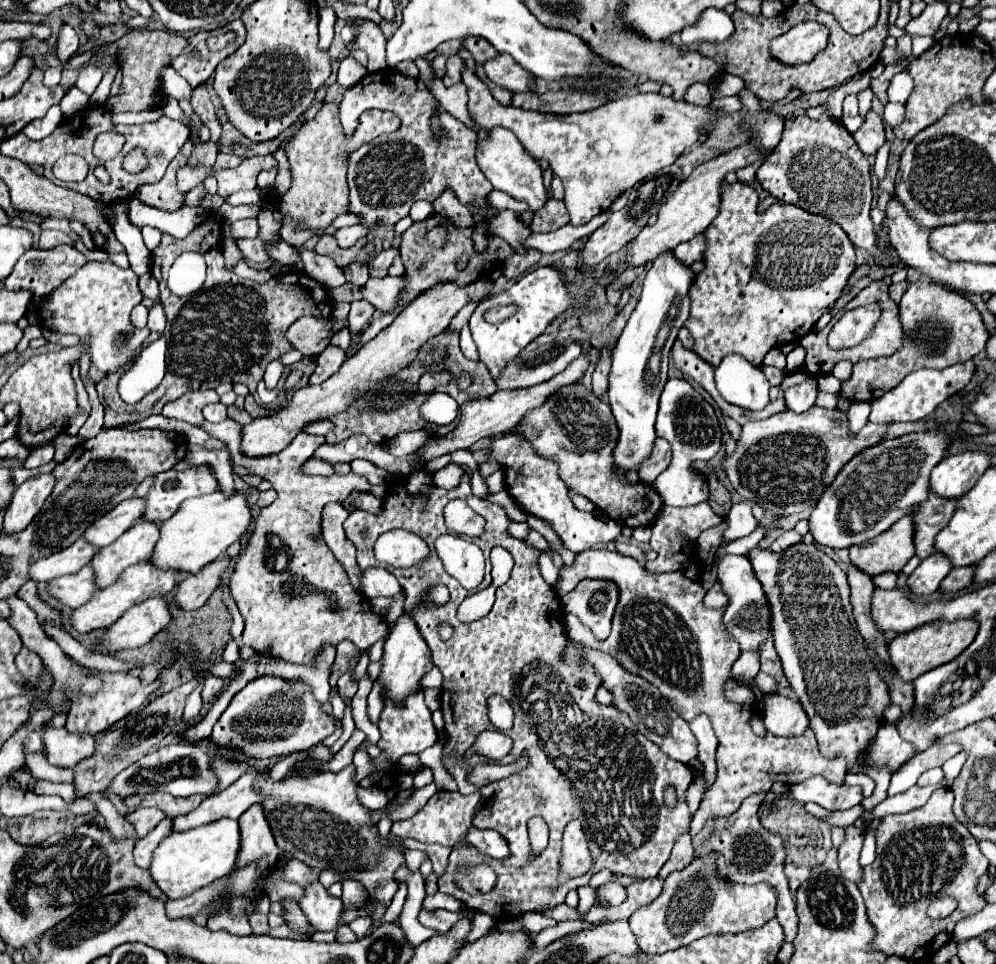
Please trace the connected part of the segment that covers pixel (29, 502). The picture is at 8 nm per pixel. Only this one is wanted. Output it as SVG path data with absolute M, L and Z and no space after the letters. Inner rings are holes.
M42 474L36 476L22 486L16 488L12 502L8 506L8 516L4 516L4 532L2 534L16 534L24 530L32 518L40 512L42 504L50 496L54 488L54 478L52 474Z

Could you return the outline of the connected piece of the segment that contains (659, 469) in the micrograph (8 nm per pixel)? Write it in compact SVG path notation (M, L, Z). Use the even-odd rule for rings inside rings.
M658 438L656 444L652 446L652 456L648 460L644 460L644 468L640 468L638 476L642 482L654 482L658 474L662 474L668 464L670 464L672 452L670 452L670 444L664 438Z

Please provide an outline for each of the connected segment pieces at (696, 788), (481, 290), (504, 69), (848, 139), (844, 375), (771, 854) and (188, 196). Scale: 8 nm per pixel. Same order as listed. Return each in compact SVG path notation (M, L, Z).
M698 775L690 785L686 794L686 802L690 808L691 815L693 816L699 808L700 801L704 794L705 780L702 775Z
M480 278L474 284L464 286L464 288L456 286L454 282L446 282L446 284L432 286L428 292L422 292L404 312L398 314L398 318L388 328L384 328L376 338L372 338L364 348L360 348L356 356L348 358L342 364L342 368L336 374L332 374L324 384L304 386L296 390L292 400L280 412L272 416L264 416L264 418L254 418L250 424L242 426L240 452L248 458L278 454L292 442L292 438L306 424L346 410L348 404L356 400L358 396L362 396L370 388L372 382L382 382L390 374L408 366L416 358L420 346L426 344L428 338L438 336L442 330L446 330L450 320L460 312L464 304L486 298L490 290L492 290L492 280Z
M498 54L492 60L486 60L484 72L494 84L508 88L512 92L528 92L528 84L532 80L530 72L520 68L520 64L512 60L512 56L504 56L504 54Z
M806 114L786 120L780 144L760 166L756 178L780 202L796 204L840 224L852 244L864 248L876 266L890 268L900 262L896 256L878 248L878 234L870 220L870 164L840 120L828 116L812 120Z
M838 362L838 364L834 366L832 374L834 374L840 382L846 382L846 380L850 378L850 374L852 374L852 362Z
M756 794L750 796L748 800L744 800L744 804L740 806L738 812L734 812L732 816L724 816L724 818L714 818L714 826L710 836L702 842L702 846L698 850L694 850L694 858L702 856L702 854L716 854L716 876L734 884L758 884L758 882L766 882L772 884L772 888L778 894L778 906L776 906L776 918L784 928L784 942L792 942L796 938L798 932L798 916L796 916L796 908L794 908L794 896L788 890L788 878L784 874L784 858L786 858L786 850L784 850L784 842L780 840L780 836L768 832L760 820L758 820L758 808L764 802L766 794Z
M200 184L200 186L196 186L184 194L184 206L200 206L204 196L206 196L206 188Z

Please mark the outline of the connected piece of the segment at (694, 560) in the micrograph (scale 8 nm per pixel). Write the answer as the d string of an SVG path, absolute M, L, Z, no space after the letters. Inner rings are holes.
M706 502L688 506L688 508L664 506L652 526L652 538L650 538L650 548L658 552L658 558L654 562L644 564L646 572L662 574L662 572L674 572L674 570L684 572L686 570L686 576L690 580L698 582L704 572L704 564L700 564L700 558L696 556L696 540L704 530L708 530L712 526L720 526L720 522L724 522L724 516L714 514Z

